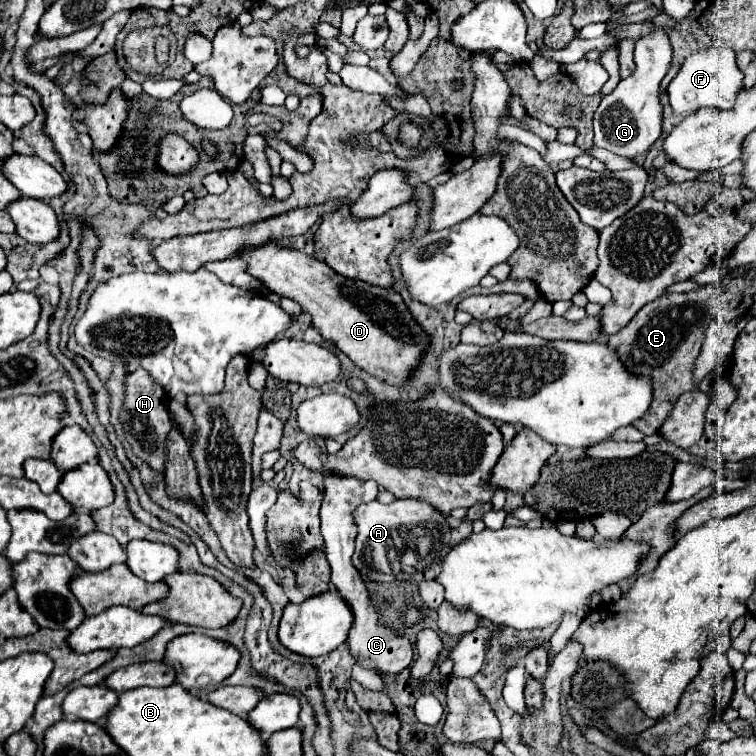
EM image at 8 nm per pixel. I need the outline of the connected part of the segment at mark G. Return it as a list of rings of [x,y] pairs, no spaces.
[[[652,29],[646,37],[636,41],[634,49],[634,73],[622,79],[618,87],[604,95],[594,113],[594,145],[618,153],[628,159],[646,155],[656,139],[662,135],[662,103],[660,81],[664,79],[672,61],[672,45],[664,29]]]

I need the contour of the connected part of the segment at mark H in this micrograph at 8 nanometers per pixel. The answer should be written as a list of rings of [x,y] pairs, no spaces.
[[[136,369],[126,375],[124,379],[124,405],[118,415],[126,441],[132,445],[132,451],[136,457],[140,457],[150,469],[164,475],[166,471],[166,437],[172,429],[170,413],[166,409],[166,393],[164,389],[150,379],[150,375],[144,369]]]

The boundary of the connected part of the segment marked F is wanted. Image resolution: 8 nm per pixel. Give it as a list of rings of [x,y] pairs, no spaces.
[[[711,47],[697,51],[685,59],[678,75],[670,81],[666,93],[670,97],[670,107],[680,115],[690,115],[700,107],[732,109],[736,95],[744,89],[742,79],[744,73],[736,65],[736,53],[728,47]]]

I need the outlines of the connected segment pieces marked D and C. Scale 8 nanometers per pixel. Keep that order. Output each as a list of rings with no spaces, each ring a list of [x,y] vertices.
[[[276,241],[246,249],[240,257],[248,261],[246,271],[252,277],[278,297],[296,301],[302,307],[302,313],[310,315],[312,327],[326,341],[332,341],[360,369],[390,385],[404,385],[410,371],[420,363],[420,357],[430,343],[428,335],[414,321],[400,295],[392,289],[336,275],[336,271],[326,263],[320,263],[316,257],[282,247]]]
[[[326,475],[324,477],[324,505],[320,509],[320,519],[322,519],[322,535],[326,541],[326,559],[332,569],[332,583],[340,597],[352,607],[352,627],[348,631],[346,645],[350,649],[350,655],[356,659],[356,663],[364,669],[370,669],[378,675],[398,675],[412,663],[412,643],[410,639],[394,633],[384,621],[380,619],[378,611],[372,605],[370,591],[366,583],[360,579],[358,571],[352,567],[352,553],[354,553],[354,533],[356,529],[352,527],[352,511],[368,501],[374,501],[378,495],[378,485],[374,481],[360,481],[354,477],[340,477],[340,475]]]

